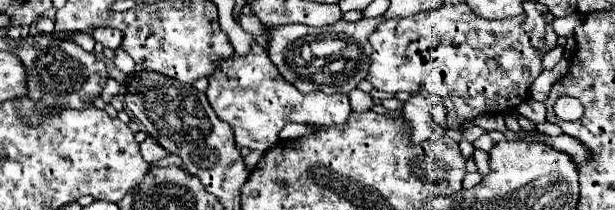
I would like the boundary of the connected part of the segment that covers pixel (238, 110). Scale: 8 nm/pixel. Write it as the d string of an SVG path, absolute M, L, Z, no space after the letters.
M254 39L250 45L250 51L246 55L238 55L232 53L230 59L224 59L222 63L218 63L218 67L214 69L214 75L208 77L208 89L206 89L206 97L210 101L210 107L214 109L214 113L218 115L218 119L226 121L232 127L234 133L234 143L236 147L248 147L248 149L258 149L258 151L268 151L272 149L280 139L278 133L284 129L284 125L288 123L310 123L310 125L340 125L348 119L350 115L350 103L346 95L326 95L322 91L314 91L314 93L302 93L298 91L292 83L288 83L276 69L276 65L270 61L266 49L262 45L258 45L258 41Z

